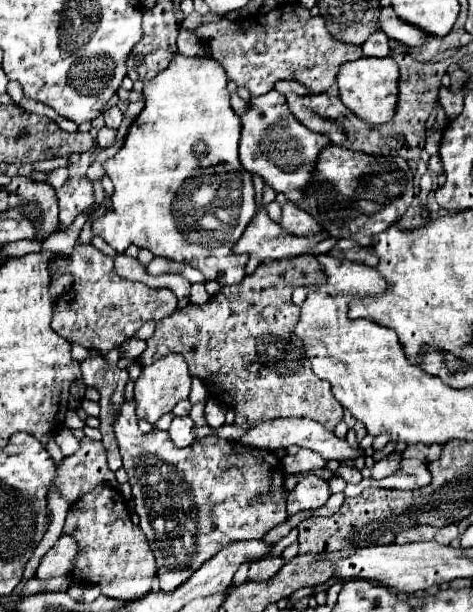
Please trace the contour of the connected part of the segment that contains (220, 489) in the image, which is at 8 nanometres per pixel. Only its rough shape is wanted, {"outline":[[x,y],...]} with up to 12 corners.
{"outline":[[113,429],[163,593],[287,519],[271,451]]}

